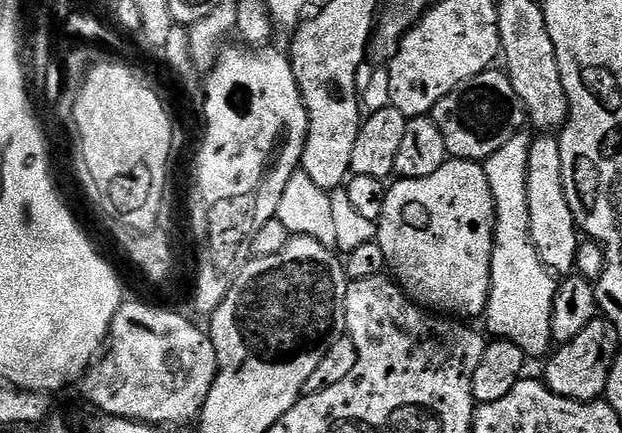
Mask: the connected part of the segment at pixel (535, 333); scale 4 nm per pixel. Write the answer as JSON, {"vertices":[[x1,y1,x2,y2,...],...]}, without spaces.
{"vertices":[[519,132,484,162,495,205,495,244,485,320,494,338,513,341,524,355,532,360,542,360,553,347,551,318,557,279,551,268,537,257,537,249,529,233,528,155,531,140,530,134]]}

